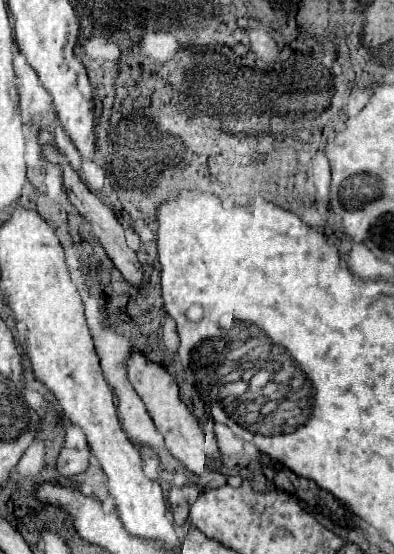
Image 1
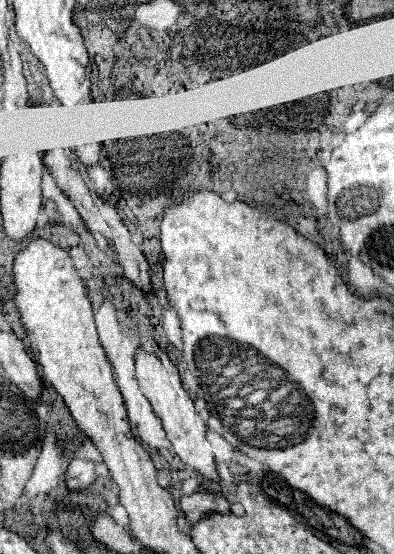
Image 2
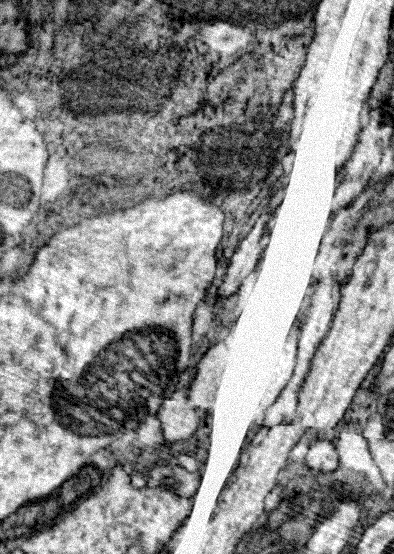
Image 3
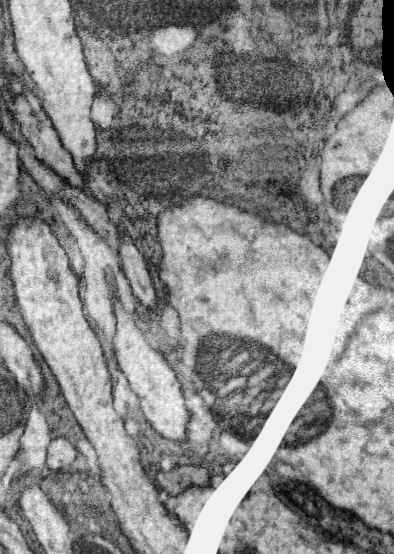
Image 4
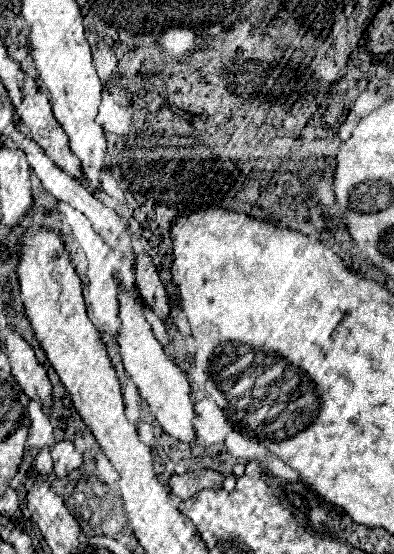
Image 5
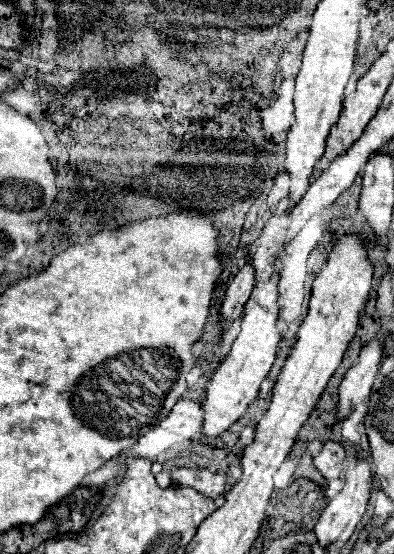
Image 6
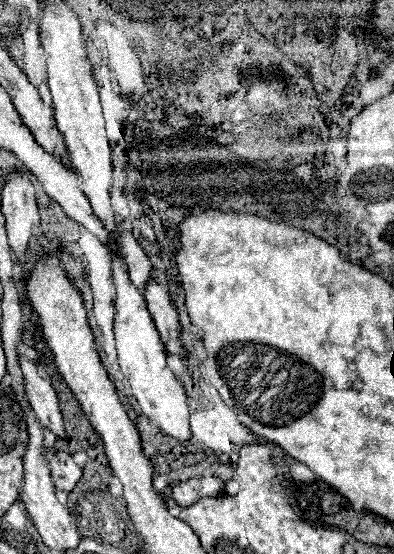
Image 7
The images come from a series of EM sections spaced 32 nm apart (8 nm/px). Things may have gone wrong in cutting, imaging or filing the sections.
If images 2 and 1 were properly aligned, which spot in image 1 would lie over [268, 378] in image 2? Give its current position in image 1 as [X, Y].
[271, 358]

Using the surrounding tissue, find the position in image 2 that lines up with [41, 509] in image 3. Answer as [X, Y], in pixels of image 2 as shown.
[325, 520]

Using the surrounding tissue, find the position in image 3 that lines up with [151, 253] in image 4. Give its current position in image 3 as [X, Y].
[224, 252]

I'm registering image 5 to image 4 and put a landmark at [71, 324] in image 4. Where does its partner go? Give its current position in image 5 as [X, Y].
[74, 325]

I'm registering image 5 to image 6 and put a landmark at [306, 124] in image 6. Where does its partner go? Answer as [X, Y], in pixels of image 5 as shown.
[87, 124]

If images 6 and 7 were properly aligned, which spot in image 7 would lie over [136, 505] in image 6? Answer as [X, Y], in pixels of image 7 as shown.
[255, 496]

